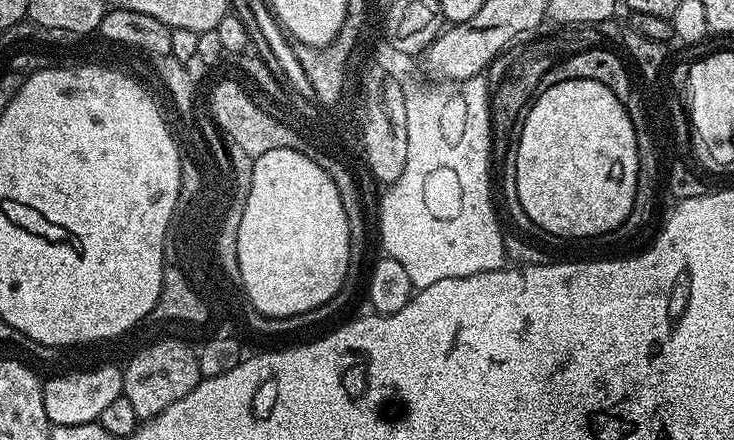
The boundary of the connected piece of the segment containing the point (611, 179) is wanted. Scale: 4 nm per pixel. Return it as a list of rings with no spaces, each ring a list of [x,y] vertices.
[[[567,80],[561,84],[550,86],[550,90],[540,92],[531,101],[528,108],[528,117],[522,126],[522,138],[518,142],[516,151],[516,200],[520,208],[541,228],[552,236],[573,236],[580,240],[583,236],[604,236],[607,232],[615,233],[620,225],[631,212],[632,204],[635,202],[636,175],[639,172],[639,152],[636,149],[635,130],[629,116],[629,109],[625,101],[615,96],[602,80]]]

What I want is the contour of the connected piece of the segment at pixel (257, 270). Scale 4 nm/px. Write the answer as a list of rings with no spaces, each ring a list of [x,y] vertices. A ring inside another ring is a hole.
[[[293,148],[266,150],[254,162],[249,197],[238,226],[237,260],[247,301],[266,317],[300,314],[338,294],[350,262],[346,213],[334,182],[309,153]]]

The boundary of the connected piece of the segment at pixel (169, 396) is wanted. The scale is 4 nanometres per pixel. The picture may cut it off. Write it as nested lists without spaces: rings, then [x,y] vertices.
[[[160,340],[149,348],[144,348],[128,365],[123,365],[124,391],[122,395],[130,398],[137,421],[152,420],[174,402],[178,402],[194,386],[200,383],[200,362],[195,351],[192,352],[180,340]]]

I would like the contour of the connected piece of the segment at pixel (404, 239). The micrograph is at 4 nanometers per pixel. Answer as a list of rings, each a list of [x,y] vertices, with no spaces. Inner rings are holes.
[[[483,75],[471,76],[468,80],[433,83],[433,88],[405,87],[406,98],[406,164],[402,166],[402,174],[398,179],[383,189],[384,197],[380,200],[380,244],[385,248],[387,259],[402,262],[406,274],[410,278],[413,289],[434,286],[434,282],[442,282],[442,278],[466,278],[470,274],[493,272],[505,267],[506,257],[503,248],[504,232],[496,221],[496,212],[492,209],[492,184],[488,181],[490,173],[490,157],[492,154],[492,123],[488,113],[488,82]]]

